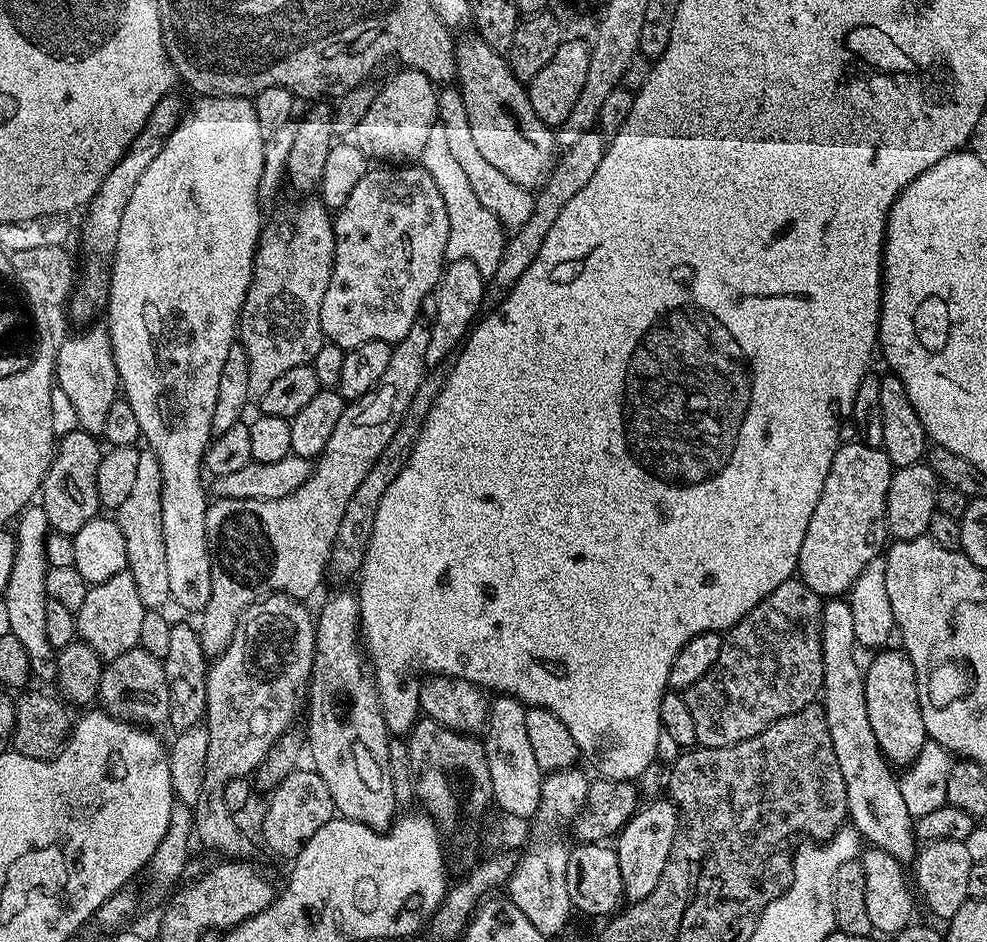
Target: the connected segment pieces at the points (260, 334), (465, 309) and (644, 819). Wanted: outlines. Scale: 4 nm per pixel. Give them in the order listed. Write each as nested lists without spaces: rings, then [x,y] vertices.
[[[304,198],[296,208],[296,213],[288,220],[288,228],[280,224],[277,228],[265,227],[256,245],[256,257],[252,263],[252,281],[240,307],[238,342],[246,350],[250,362],[250,390],[248,399],[258,402],[270,390],[272,383],[291,370],[293,366],[311,364],[312,359],[326,343],[320,328],[322,298],[326,298],[326,286],[330,286],[330,274],[334,264],[336,235],[332,229],[333,213],[316,198]]]
[[[453,260],[441,272],[434,293],[436,317],[428,328],[430,346],[426,346],[426,365],[440,366],[444,359],[447,361],[463,345],[470,329],[481,315],[480,307],[484,304],[484,284],[486,288],[485,277],[480,275],[474,262],[469,260]]]
[[[667,798],[656,800],[639,809],[636,815],[628,819],[614,840],[618,870],[622,870],[622,886],[624,900],[635,902],[646,898],[658,886],[658,878],[662,878],[662,870],[666,866],[666,858],[670,858],[670,846],[676,837],[678,813],[675,804]]]

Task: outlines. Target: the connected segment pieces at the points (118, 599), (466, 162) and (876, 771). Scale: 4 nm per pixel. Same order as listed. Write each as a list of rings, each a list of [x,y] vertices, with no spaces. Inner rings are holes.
[[[126,570],[104,582],[89,587],[86,598],[82,601],[82,610],[75,612],[76,634],[83,640],[94,654],[107,662],[118,658],[118,654],[126,654],[126,650],[139,645],[142,618],[146,611],[142,597],[138,594],[138,586],[134,586],[134,578]]]
[[[445,87],[437,95],[435,109],[438,123],[442,126],[446,136],[451,157],[466,173],[466,179],[470,181],[470,187],[474,189],[474,195],[478,197],[478,202],[482,202],[482,206],[486,206],[486,210],[490,210],[490,214],[497,216],[505,229],[518,230],[525,224],[527,218],[530,218],[533,193],[527,188],[510,182],[510,178],[506,178],[506,174],[501,174],[495,166],[490,166],[490,162],[486,162],[486,158],[482,158],[470,131],[470,118],[466,118],[466,106],[455,87]]]
[[[832,598],[825,603],[822,646],[822,707],[830,730],[830,742],[834,746],[834,758],[838,758],[838,770],[842,770],[842,782],[846,782],[848,820],[871,847],[886,850],[886,854],[895,860],[911,861],[918,852],[914,818],[906,806],[906,798],[902,798],[897,773],[882,754],[878,738],[874,738],[874,730],[870,730],[862,668],[856,665],[858,645],[854,634],[854,614],[847,599]]]

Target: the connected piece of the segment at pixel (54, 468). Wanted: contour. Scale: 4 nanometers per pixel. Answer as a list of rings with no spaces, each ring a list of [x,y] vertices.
[[[74,431],[59,437],[56,455],[39,493],[49,529],[73,537],[78,530],[92,519],[101,515],[102,509],[98,498],[98,466],[102,455],[101,441],[89,432]]]

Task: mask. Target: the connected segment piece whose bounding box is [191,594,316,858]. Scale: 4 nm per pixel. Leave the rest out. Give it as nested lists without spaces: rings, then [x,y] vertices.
[[[268,594],[251,604],[242,614],[238,626],[234,630],[234,638],[230,638],[230,646],[222,650],[222,654],[211,661],[208,670],[208,681],[206,682],[206,727],[210,742],[206,749],[206,775],[202,778],[202,791],[198,802],[191,809],[191,827],[194,829],[195,839],[201,840],[208,848],[213,848],[216,852],[225,852],[228,858],[248,858],[252,852],[252,844],[244,837],[242,829],[236,825],[237,817],[226,806],[226,785],[234,782],[234,778],[248,778],[255,773],[256,767],[270,754],[270,750],[279,742],[281,736],[293,727],[292,719],[296,716],[296,711],[301,711],[306,700],[308,690],[308,680],[312,677],[312,663],[314,662],[314,650],[316,649],[316,622],[313,613],[308,613],[307,603],[295,600],[293,596],[283,594]]]

